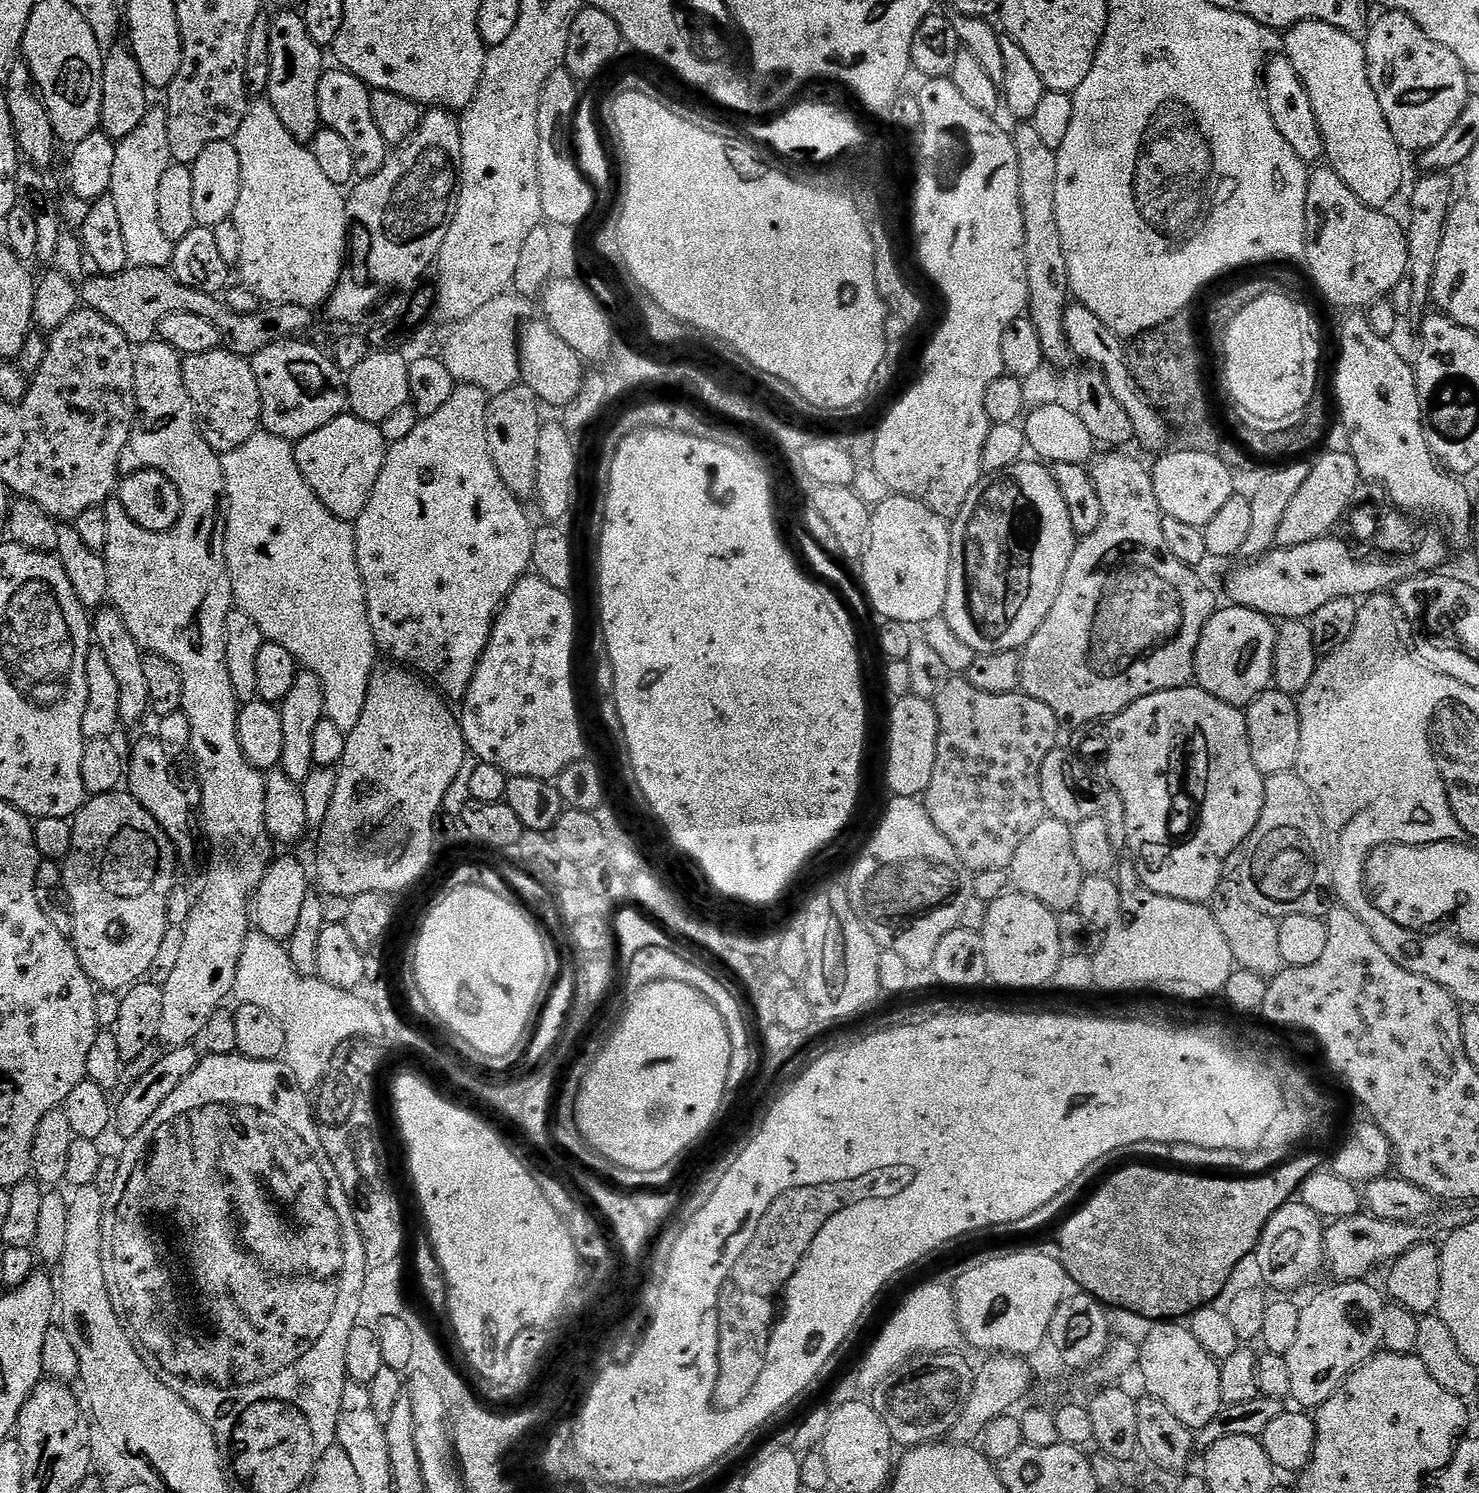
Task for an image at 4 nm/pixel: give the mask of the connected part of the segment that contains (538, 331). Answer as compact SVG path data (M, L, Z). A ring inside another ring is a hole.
M530 320L520 330L520 379L530 386L530 390L534 390L541 405L567 409L569 404L576 403L577 394L585 387L585 361L577 352L570 350L570 346L566 346L558 334L554 334L547 320Z

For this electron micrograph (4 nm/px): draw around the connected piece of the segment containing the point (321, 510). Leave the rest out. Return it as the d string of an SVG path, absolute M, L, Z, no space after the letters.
M263 430L220 456L226 493L224 549L232 579L235 607L258 622L265 641L286 646L297 665L319 678L324 691L327 719L349 733L358 725L366 703L367 686L377 667L378 649L368 621L368 603L356 557L356 529L339 520L310 490L302 470L298 470L293 441Z

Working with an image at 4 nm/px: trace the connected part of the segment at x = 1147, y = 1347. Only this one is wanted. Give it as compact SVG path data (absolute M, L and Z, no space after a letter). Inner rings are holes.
M1160 1322L1148 1332L1148 1337L1144 1340L1144 1348L1142 1344L1142 1351L1138 1356L1138 1372L1144 1375L1144 1384L1148 1387L1147 1395L1153 1400L1158 1402L1166 1402L1166 1406L1170 1406L1170 1410L1175 1414L1177 1418L1182 1418L1182 1422L1186 1422L1186 1426L1193 1430L1199 1430L1207 1426L1210 1422L1214 1422L1214 1414L1218 1414L1222 1405L1224 1404L1224 1399L1222 1398L1222 1386L1220 1385L1220 1364L1214 1357L1210 1354L1206 1354L1206 1350L1202 1350L1201 1343L1198 1342L1198 1338L1194 1338L1192 1331L1180 1322Z

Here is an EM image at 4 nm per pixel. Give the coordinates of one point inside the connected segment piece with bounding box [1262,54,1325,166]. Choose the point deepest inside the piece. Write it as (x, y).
(1289, 105)

